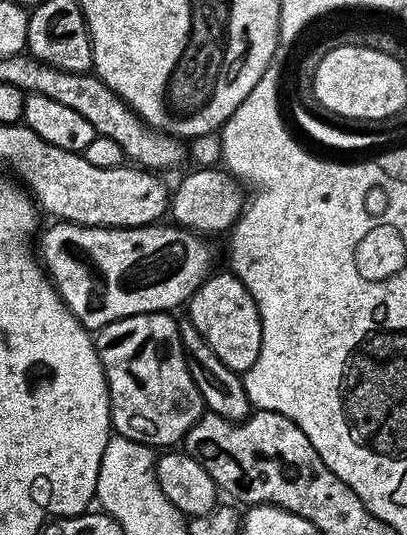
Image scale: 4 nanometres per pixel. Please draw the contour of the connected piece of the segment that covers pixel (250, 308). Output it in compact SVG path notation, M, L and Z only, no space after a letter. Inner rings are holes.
M226 272L226 274L212 273L189 299L188 310L188 321L195 324L195 328L205 337L207 344L211 344L215 356L219 356L219 360L223 360L223 364L227 364L229 370L244 372L255 364L261 351L261 317L251 292L237 278L236 274L232 272Z

